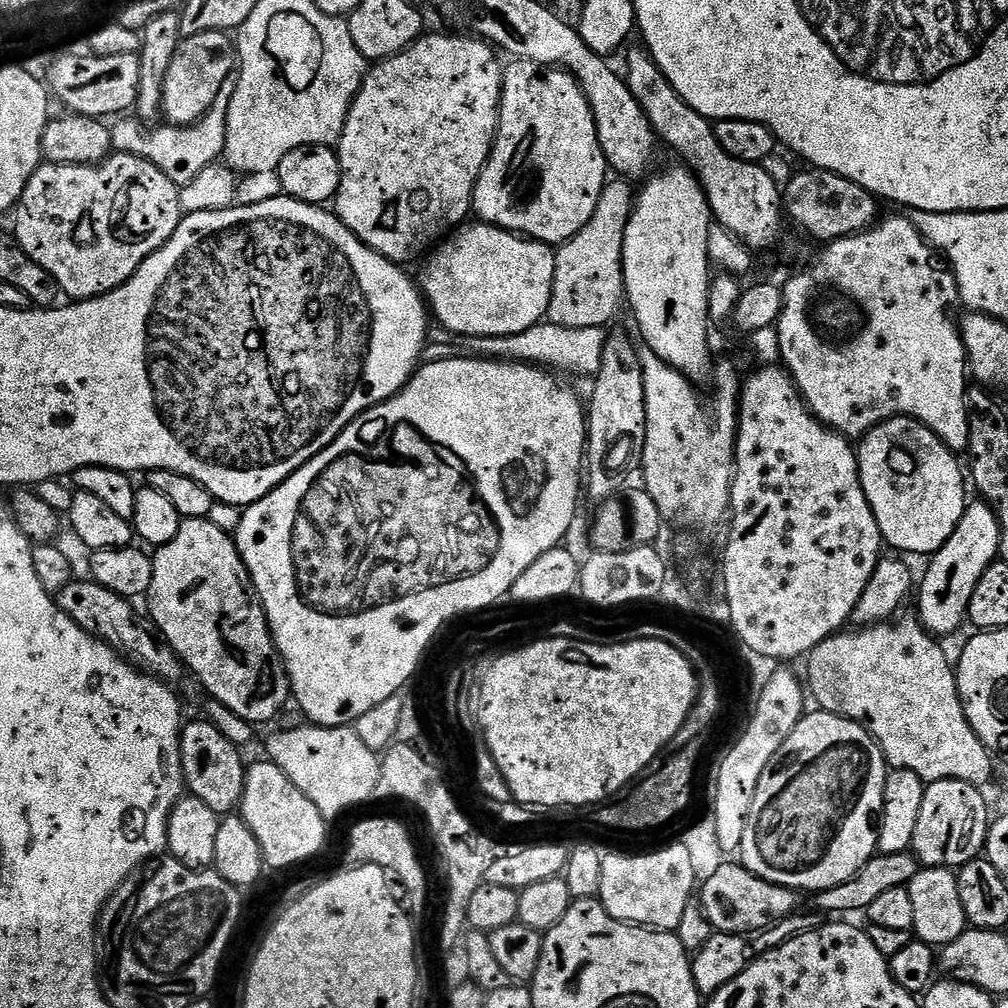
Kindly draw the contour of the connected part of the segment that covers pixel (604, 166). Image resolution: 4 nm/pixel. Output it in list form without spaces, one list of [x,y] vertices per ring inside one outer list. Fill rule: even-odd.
[[[513,59],[504,69],[504,85],[500,95],[500,124],[492,153],[476,183],[472,212],[483,223],[495,224],[529,240],[541,240],[559,246],[574,238],[594,214],[598,198],[610,176],[608,159],[598,142],[598,130],[592,108],[580,83],[562,68],[549,68],[529,60]]]

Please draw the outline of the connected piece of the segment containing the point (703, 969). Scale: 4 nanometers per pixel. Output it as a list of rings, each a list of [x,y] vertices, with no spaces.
[[[793,914],[788,919],[781,920],[779,924],[764,929],[763,932],[753,932],[751,934],[716,932],[710,938],[710,942],[700,952],[691,957],[696,988],[705,997],[711,998],[719,988],[726,986],[734,978],[738,978],[738,974],[742,974],[742,970],[746,970],[757,956],[765,956],[772,948],[782,946],[786,941],[794,939],[795,936],[800,935],[802,932],[820,927],[821,917],[816,914],[811,915],[802,920],[799,917],[800,915]]]

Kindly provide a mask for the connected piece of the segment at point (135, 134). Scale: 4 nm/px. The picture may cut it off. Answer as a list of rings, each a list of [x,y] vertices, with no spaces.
[[[232,69],[227,75],[226,82],[222,84],[222,89],[219,90],[214,105],[198,123],[189,125],[162,124],[156,129],[152,129],[134,116],[117,119],[111,127],[113,151],[146,157],[152,164],[158,166],[177,187],[186,187],[204,168],[217,163],[223,155],[226,142],[226,116],[229,114],[230,101],[234,98],[235,91],[238,90],[239,77],[239,71]]]

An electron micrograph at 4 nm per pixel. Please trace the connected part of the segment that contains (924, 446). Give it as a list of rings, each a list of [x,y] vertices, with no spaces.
[[[895,416],[874,426],[862,437],[858,444],[858,459],[862,490],[866,494],[866,502],[870,502],[870,510],[874,510],[881,541],[900,552],[931,557],[950,538],[950,534],[954,534],[970,503],[964,489],[966,472],[961,457],[951,452],[924,424],[911,420],[909,416]]]

